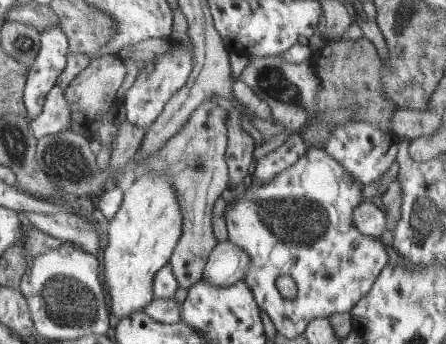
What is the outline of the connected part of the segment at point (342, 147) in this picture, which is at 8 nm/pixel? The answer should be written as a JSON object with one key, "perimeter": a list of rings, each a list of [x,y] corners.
{"perimeter":[[[351,121],[339,124],[327,142],[325,151],[331,155],[352,176],[352,181],[361,185],[371,186],[397,159],[397,135],[368,121]]]}

